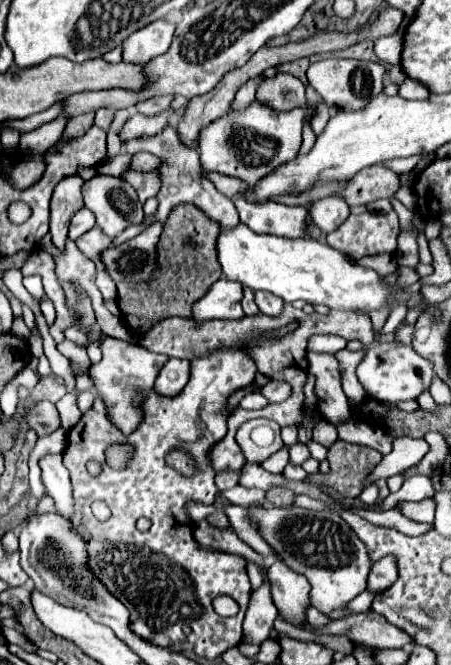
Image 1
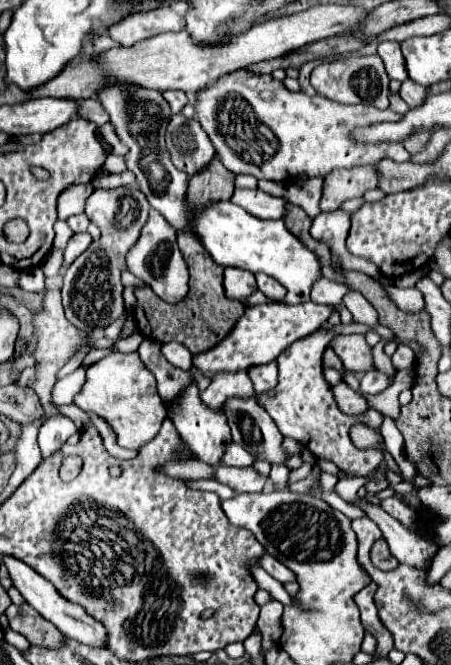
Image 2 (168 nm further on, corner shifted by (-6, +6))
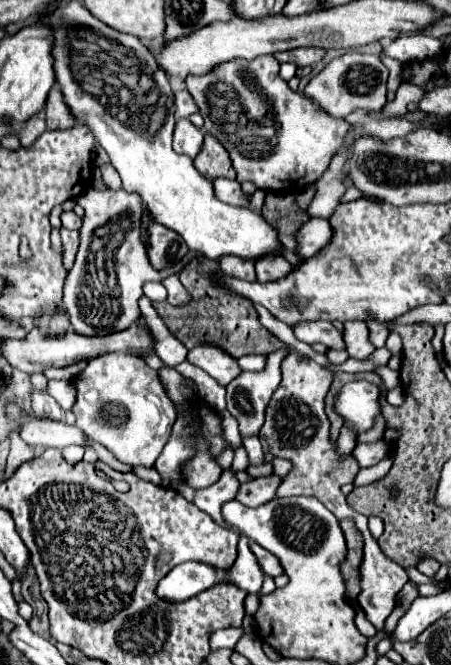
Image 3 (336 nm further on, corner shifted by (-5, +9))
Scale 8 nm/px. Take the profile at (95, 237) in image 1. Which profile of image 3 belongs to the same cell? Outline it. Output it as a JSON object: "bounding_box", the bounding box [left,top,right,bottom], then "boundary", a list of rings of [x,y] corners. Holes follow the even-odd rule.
{"bounding_box":[60,229,80,269],"boundary":[[[60,229],[62,235],[62,245],[64,245],[64,255],[62,255],[62,265],[64,269],[70,269],[80,245],[80,233],[78,231],[70,231],[70,229]]]}

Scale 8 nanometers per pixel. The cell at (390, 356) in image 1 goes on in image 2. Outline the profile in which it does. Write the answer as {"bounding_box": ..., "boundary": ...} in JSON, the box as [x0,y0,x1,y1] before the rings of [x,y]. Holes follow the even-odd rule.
{"bounding_box":[359,368,389,394],"boundary":[[[373,368],[373,370],[369,370],[369,372],[365,372],[365,374],[361,376],[359,392],[361,392],[361,394],[379,394],[379,392],[383,392],[387,386],[389,386],[387,374],[383,374],[381,370]]]}

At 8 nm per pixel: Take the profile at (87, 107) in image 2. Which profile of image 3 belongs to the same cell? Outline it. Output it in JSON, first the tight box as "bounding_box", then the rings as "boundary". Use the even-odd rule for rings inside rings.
{"bounding_box":[46,87,76,129],"boundary":[[[52,87],[46,101],[46,123],[48,129],[70,129],[76,125],[76,117],[70,113],[64,95],[58,87]]]}

